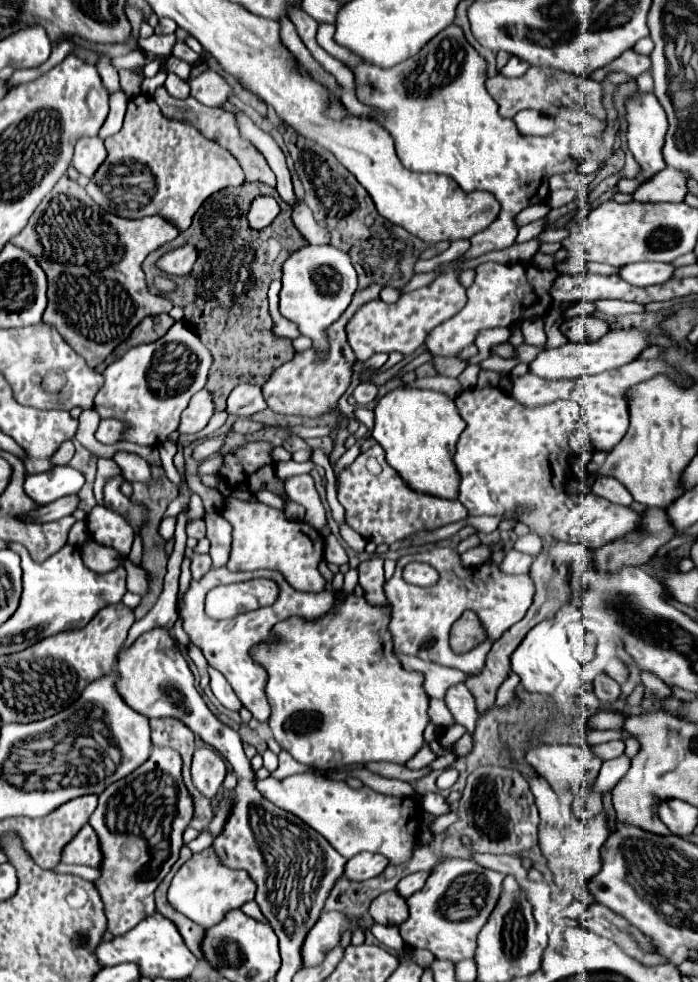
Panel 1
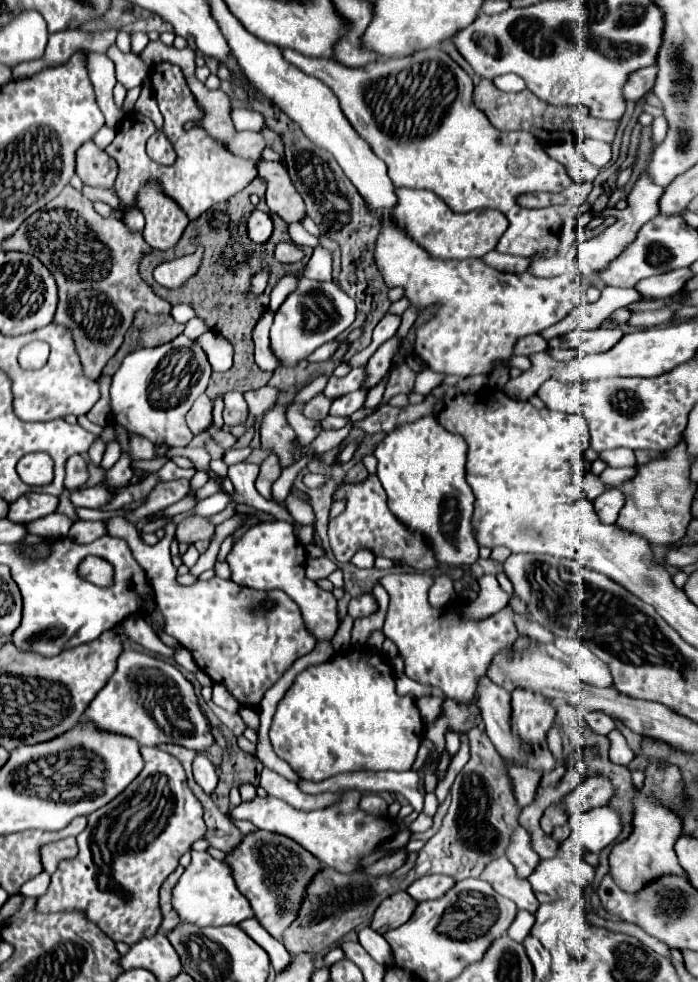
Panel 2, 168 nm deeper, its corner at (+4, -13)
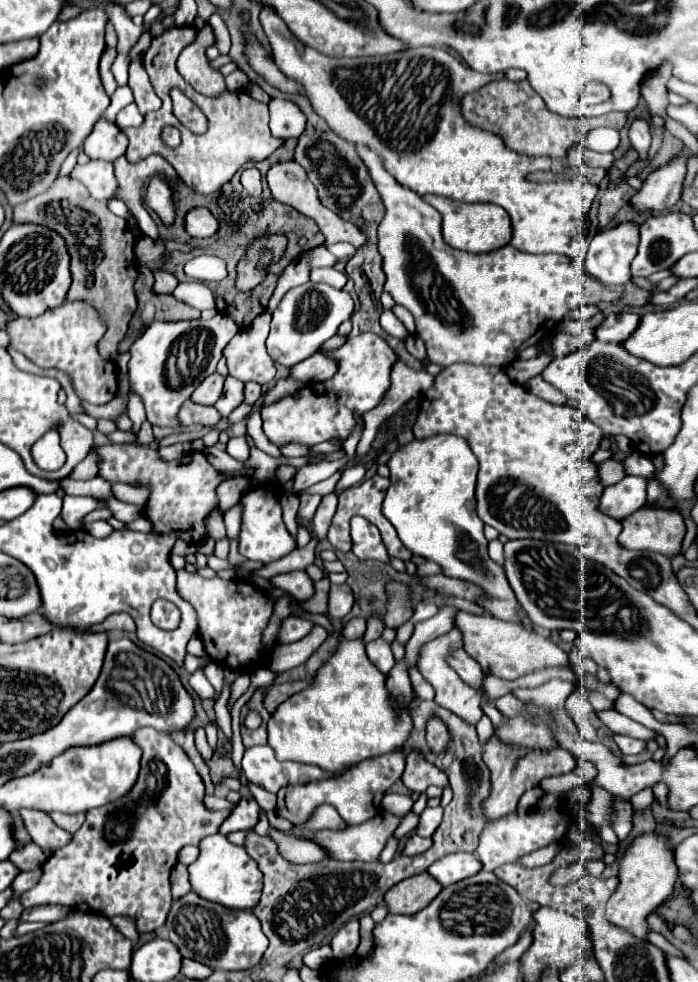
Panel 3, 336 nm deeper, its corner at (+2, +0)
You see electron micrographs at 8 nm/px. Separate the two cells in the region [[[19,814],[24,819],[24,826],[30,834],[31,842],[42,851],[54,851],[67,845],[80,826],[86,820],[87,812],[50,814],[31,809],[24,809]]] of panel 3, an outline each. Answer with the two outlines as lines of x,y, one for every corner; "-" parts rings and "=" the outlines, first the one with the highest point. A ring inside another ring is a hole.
24,809
19,814
24,819
24,826
30,834
31,842
38,845
43,852
53,852
64,847
73,837
73,833
58,827
47,813
=
60,812
50,813
50,819
58,825
61,829
75,833
86,820
87,812
76,814
64,814

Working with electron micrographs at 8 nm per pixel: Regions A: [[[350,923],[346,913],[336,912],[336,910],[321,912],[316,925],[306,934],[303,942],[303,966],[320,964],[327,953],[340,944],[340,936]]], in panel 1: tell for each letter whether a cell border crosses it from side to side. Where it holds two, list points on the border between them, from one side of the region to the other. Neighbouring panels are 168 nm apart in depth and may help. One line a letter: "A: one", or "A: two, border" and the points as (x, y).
A: one

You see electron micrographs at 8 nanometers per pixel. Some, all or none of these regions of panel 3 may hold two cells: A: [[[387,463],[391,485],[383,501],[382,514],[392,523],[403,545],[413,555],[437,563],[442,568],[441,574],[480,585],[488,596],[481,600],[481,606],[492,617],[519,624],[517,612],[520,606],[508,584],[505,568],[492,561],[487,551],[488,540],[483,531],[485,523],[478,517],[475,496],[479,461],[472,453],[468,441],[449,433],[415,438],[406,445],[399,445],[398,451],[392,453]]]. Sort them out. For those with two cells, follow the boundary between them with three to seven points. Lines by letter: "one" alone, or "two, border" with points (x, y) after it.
A: one

